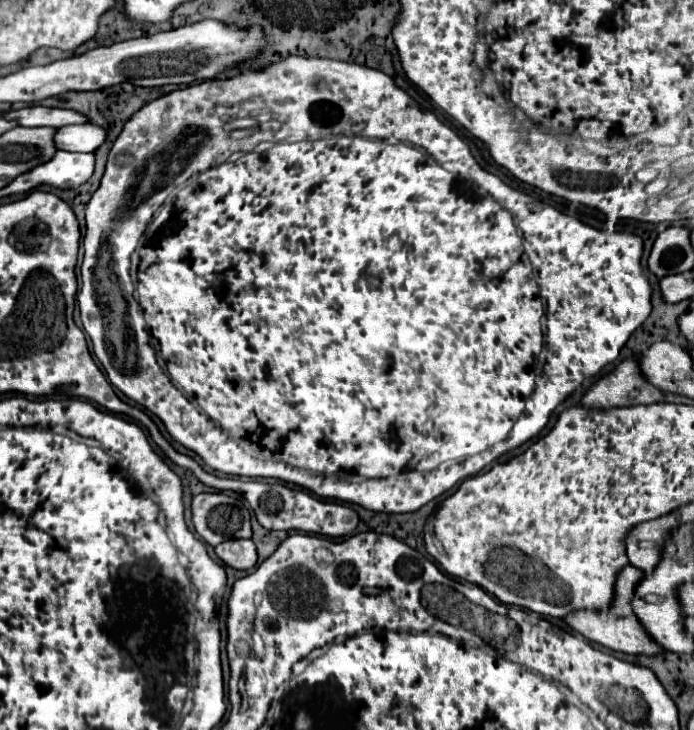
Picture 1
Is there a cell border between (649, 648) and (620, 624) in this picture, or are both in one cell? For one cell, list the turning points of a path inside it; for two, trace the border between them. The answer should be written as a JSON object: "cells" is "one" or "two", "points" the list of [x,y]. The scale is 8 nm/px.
{"cells":"one","points":[[640,642],[621,637]]}

